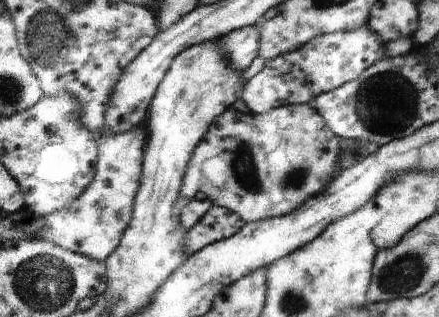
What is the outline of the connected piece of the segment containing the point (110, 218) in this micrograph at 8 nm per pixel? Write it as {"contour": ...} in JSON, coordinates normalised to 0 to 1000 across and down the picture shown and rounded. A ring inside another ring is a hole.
{"contour":[[[298,401],[282,420],[221,435],[219,549],[198,606],[171,640],[159,644],[162,656],[118,669],[107,688],[82,681],[68,707],[68,748],[89,754],[93,744],[93,757],[116,760],[121,773],[237,823],[271,776],[278,738],[298,694],[323,546],[326,467],[330,467],[326,435],[330,410],[312,401]]]}

